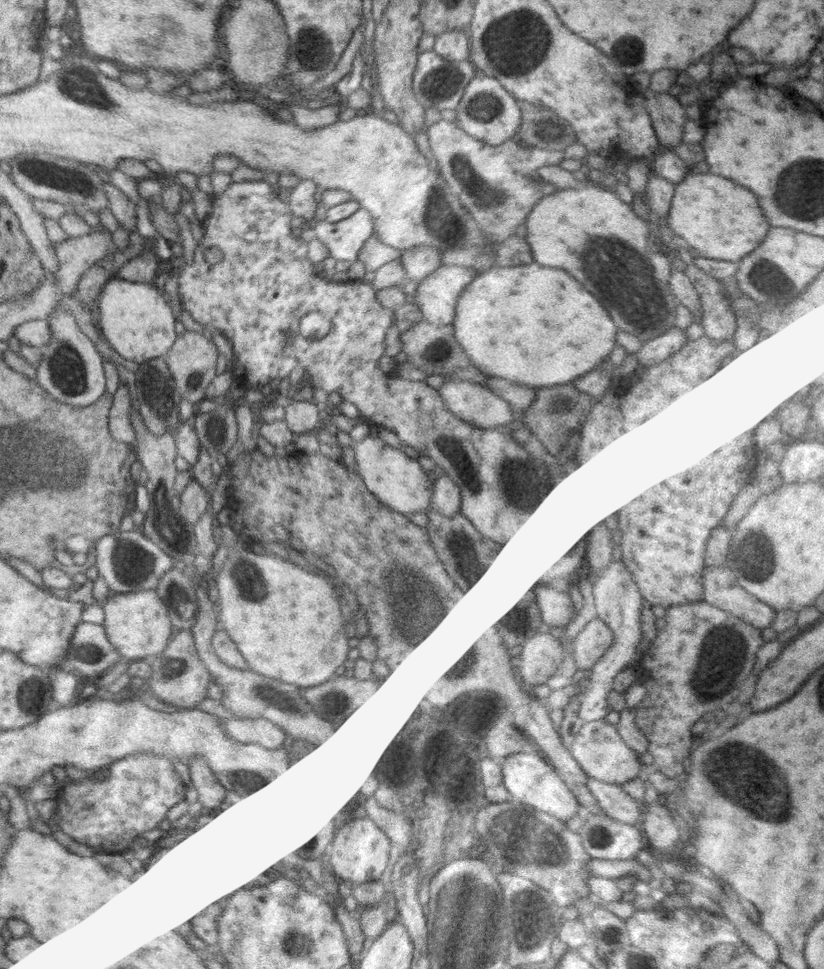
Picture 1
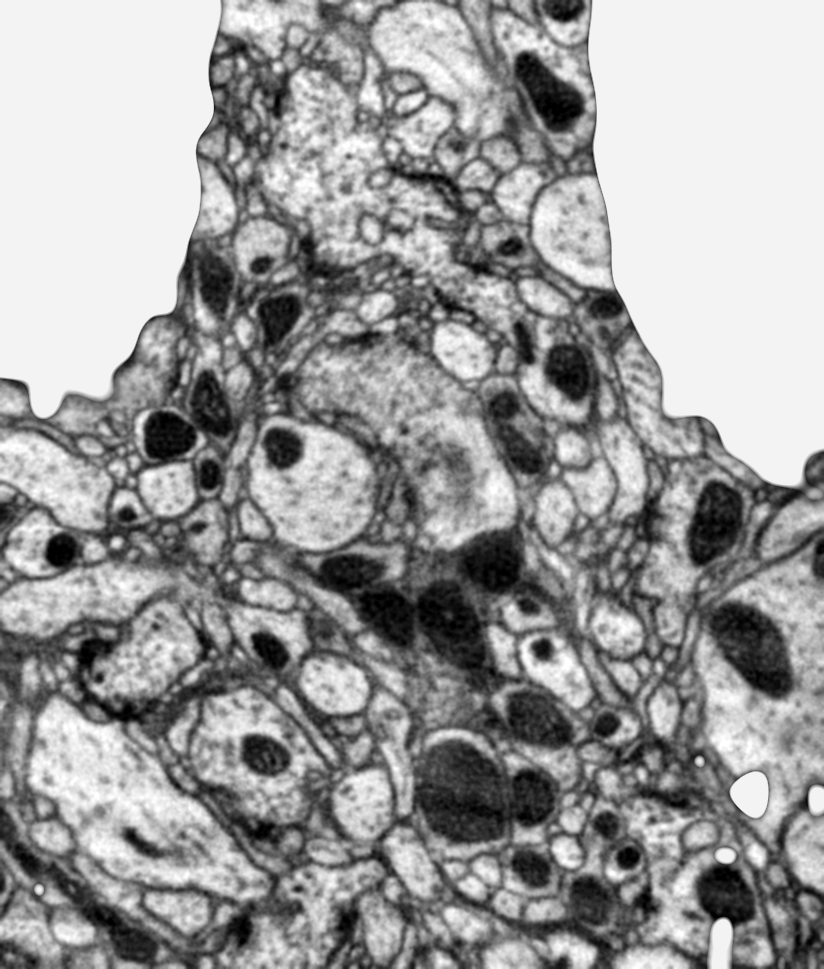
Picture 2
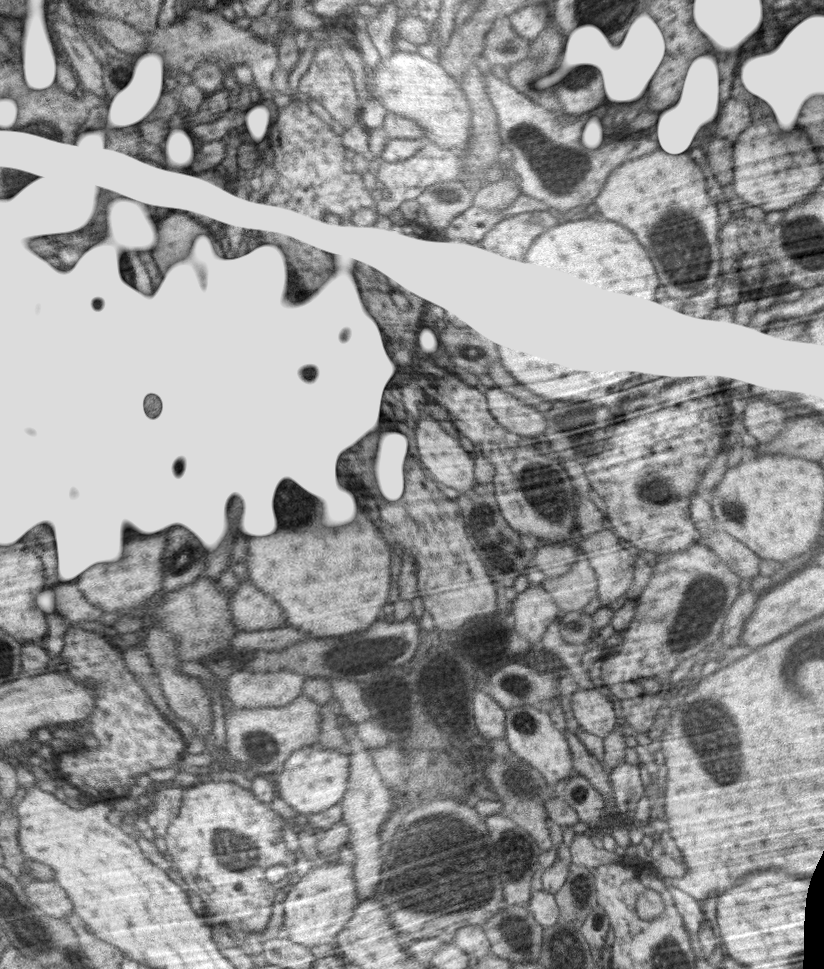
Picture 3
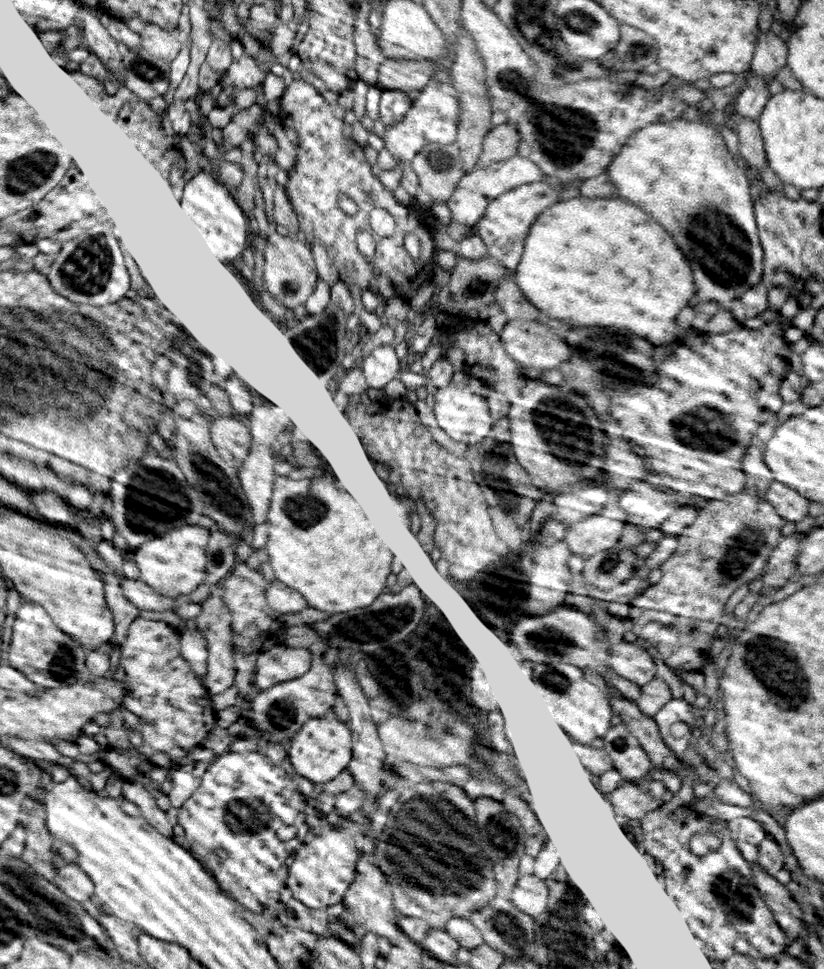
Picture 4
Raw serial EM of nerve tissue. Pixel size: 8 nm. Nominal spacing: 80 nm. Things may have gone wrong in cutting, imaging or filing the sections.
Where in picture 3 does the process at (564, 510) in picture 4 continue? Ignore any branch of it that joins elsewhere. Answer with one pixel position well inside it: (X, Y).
(553, 559)

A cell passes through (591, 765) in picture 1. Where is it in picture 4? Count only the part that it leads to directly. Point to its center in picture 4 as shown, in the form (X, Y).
(629, 660)

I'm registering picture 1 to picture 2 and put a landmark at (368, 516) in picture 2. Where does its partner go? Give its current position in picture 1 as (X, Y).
(347, 650)

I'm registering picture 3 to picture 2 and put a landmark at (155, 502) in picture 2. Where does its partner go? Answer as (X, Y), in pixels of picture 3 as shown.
(97, 594)

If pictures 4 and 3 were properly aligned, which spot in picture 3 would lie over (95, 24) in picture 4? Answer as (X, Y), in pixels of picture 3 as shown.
(62, 17)

